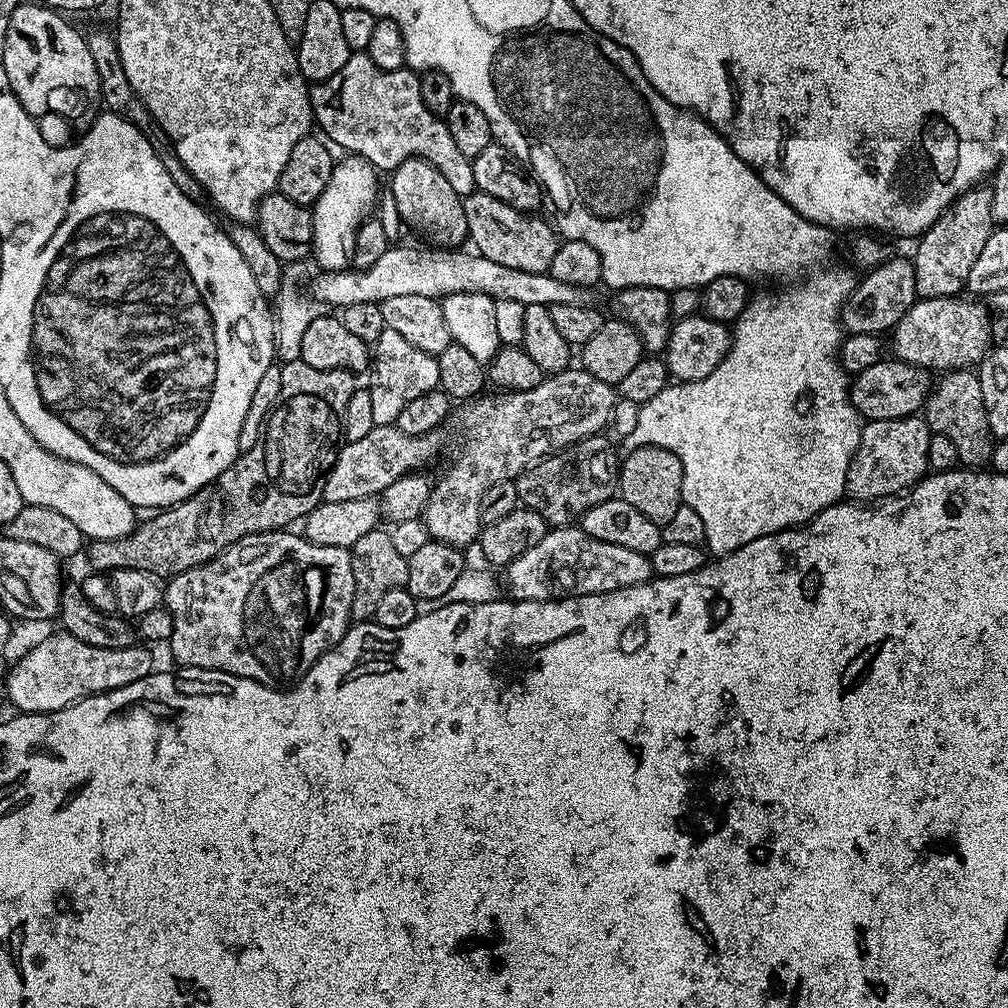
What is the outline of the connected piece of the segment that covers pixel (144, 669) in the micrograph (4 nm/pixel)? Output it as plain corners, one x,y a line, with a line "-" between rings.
67,634
48,636
40,640
16,665
8,676
8,696
12,704
21,713
56,712
59,708
70,706
76,700
87,696
96,696
99,692
112,692
115,688
126,686
130,682
138,682
142,678
151,676
154,671
152,656
141,646
124,649
99,648
87,645
78,638

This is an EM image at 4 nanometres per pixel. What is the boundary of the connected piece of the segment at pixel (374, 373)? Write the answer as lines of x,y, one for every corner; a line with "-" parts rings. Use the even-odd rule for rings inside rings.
386,327
382,330
382,338
378,338
374,345
374,359
370,364
371,376
372,381
367,381
366,387
377,426
395,425
398,414
402,414
406,402
418,398
418,394
435,392
440,387
437,357
418,350
416,346
410,346
410,342
402,338
402,334

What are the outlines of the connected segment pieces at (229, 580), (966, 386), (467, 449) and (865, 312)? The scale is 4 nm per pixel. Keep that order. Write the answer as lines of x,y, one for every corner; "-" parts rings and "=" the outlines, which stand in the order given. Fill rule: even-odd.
277,530
263,533
251,542
233,544
227,552
221,552
208,564
186,570
182,574
171,577
166,584
166,610
172,616
172,656
188,670
218,670
226,674
234,674
242,678
250,678
259,684
288,686
305,676
312,669
314,662
333,648
348,633
352,620
352,599
354,598
354,570
352,554
347,548
338,546
318,546
304,539
303,535
292,533
292,530
=
952,370
944,381
935,387
926,405
926,419
935,434
946,434
958,450
960,464
968,470
980,470
992,463
994,437
986,418
986,406
982,402
982,386
979,375
972,370
=
569,366
564,372
549,375
540,385
525,392
505,391
496,395
481,395
455,413
460,453
453,458
444,477
431,485
428,504
422,513
431,539
461,550
479,541
482,496
491,484
515,481
524,469
547,456
603,433
612,416
612,407
618,404
613,385
598,382
598,378
580,366
=
889,258
877,264
867,273
864,281
857,283
846,301
842,312
842,324
849,333
875,332
895,329
896,324
912,309
918,297
916,294
916,265
911,259
895,260

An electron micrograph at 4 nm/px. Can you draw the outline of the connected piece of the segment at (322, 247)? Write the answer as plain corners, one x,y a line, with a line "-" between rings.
355,154
345,155
337,159
332,166
330,182
326,190
311,205
312,213
312,250
316,256
316,264
325,273
345,271
352,263
352,255
356,250
356,235
362,224
377,211
376,200
377,169
372,167
369,160

